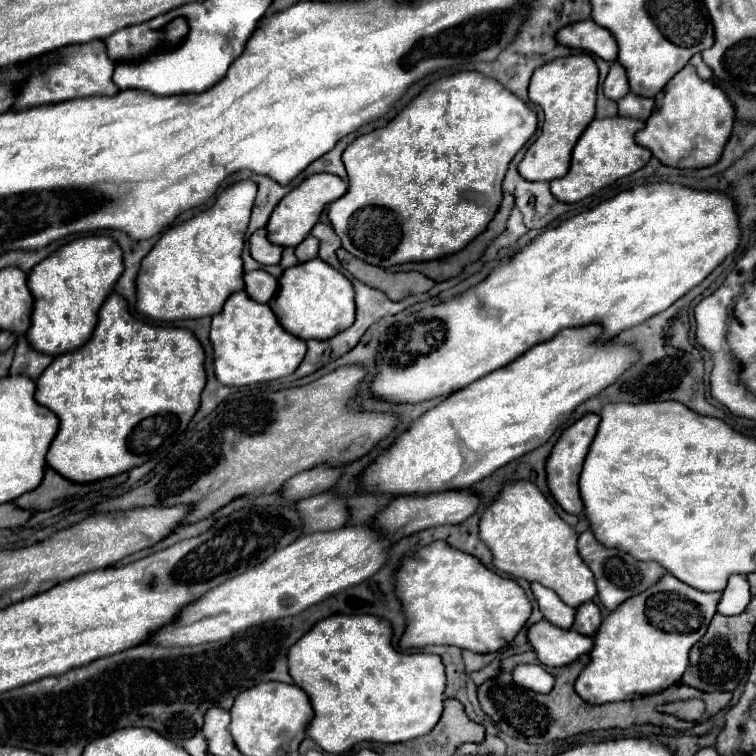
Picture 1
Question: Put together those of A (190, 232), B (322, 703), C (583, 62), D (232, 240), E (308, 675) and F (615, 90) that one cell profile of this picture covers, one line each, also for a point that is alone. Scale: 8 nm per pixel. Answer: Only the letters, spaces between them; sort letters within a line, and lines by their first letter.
A D
B E
C
F

